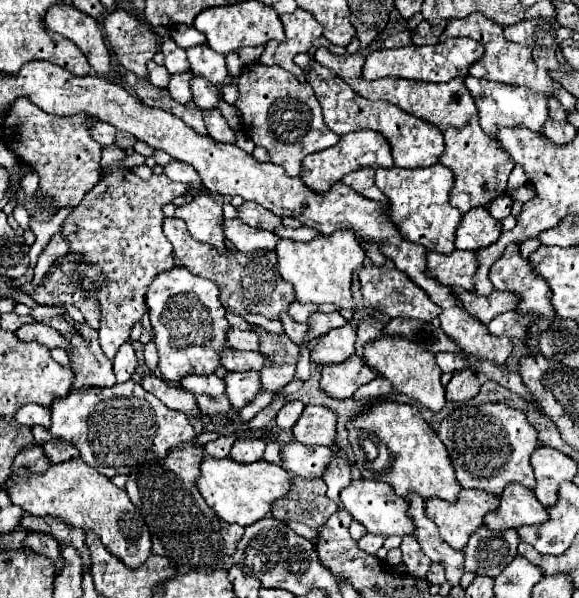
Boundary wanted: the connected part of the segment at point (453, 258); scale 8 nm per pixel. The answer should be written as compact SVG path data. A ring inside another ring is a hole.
M454 250L452 254L440 254L440 252L428 252L428 272L432 278L438 278L438 282L462 288L462 290L474 290L474 274L478 270L478 258L476 252L466 250Z

